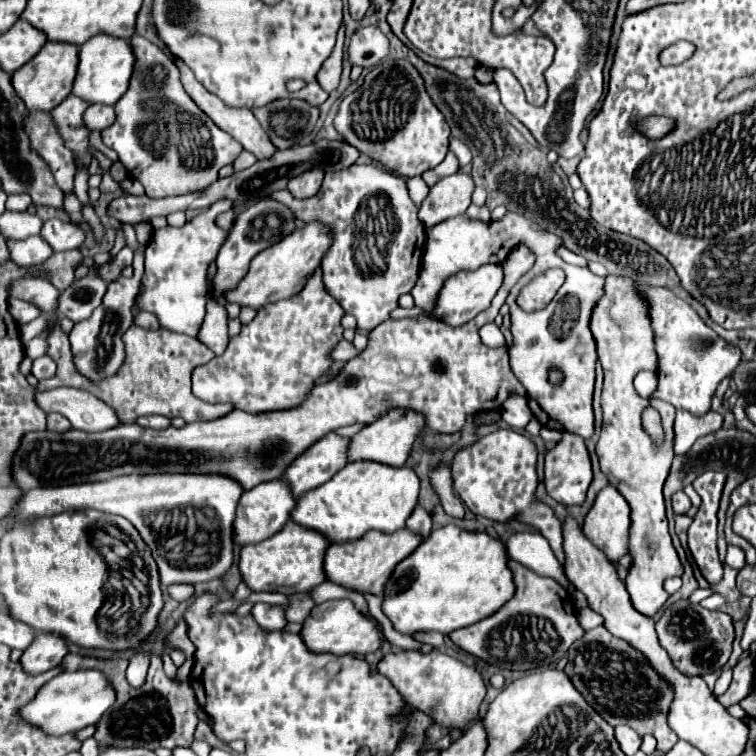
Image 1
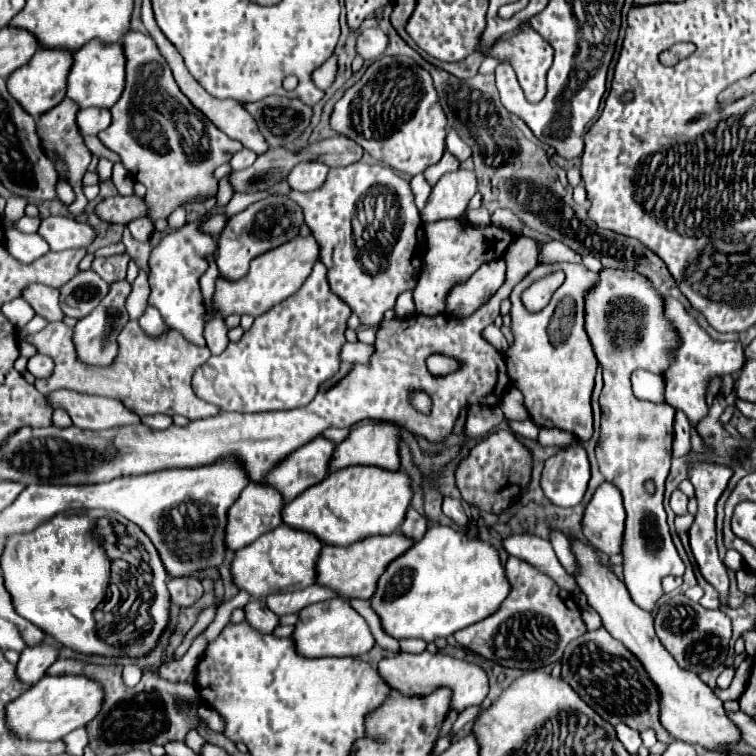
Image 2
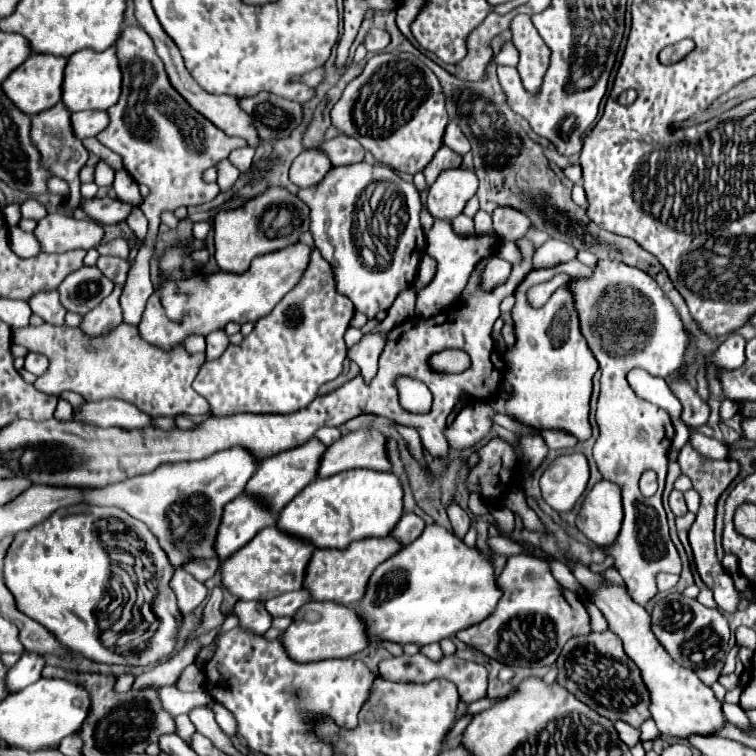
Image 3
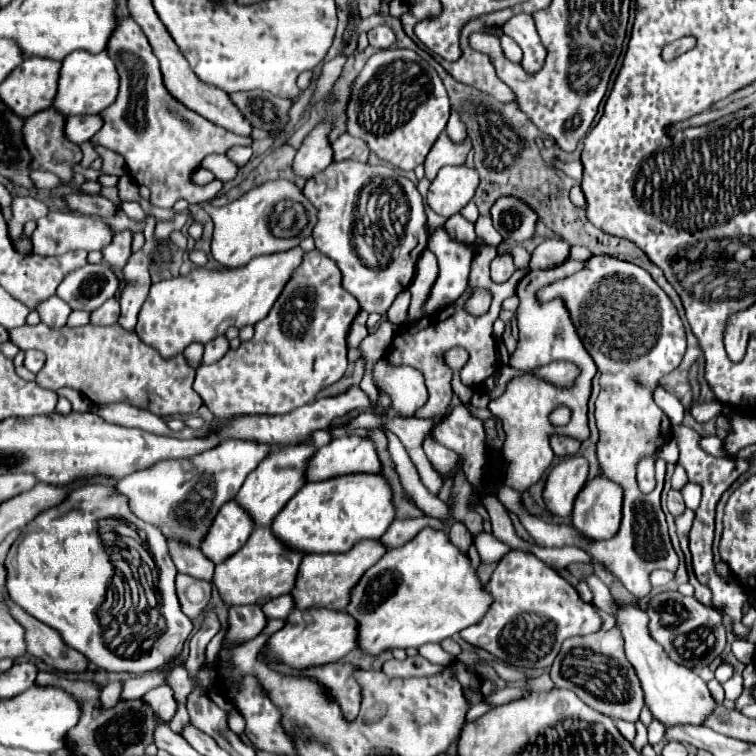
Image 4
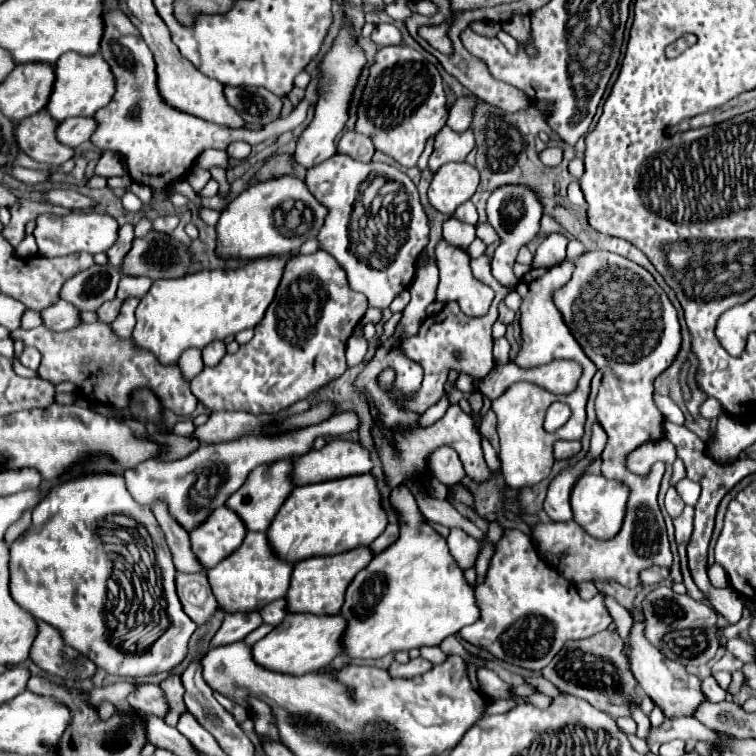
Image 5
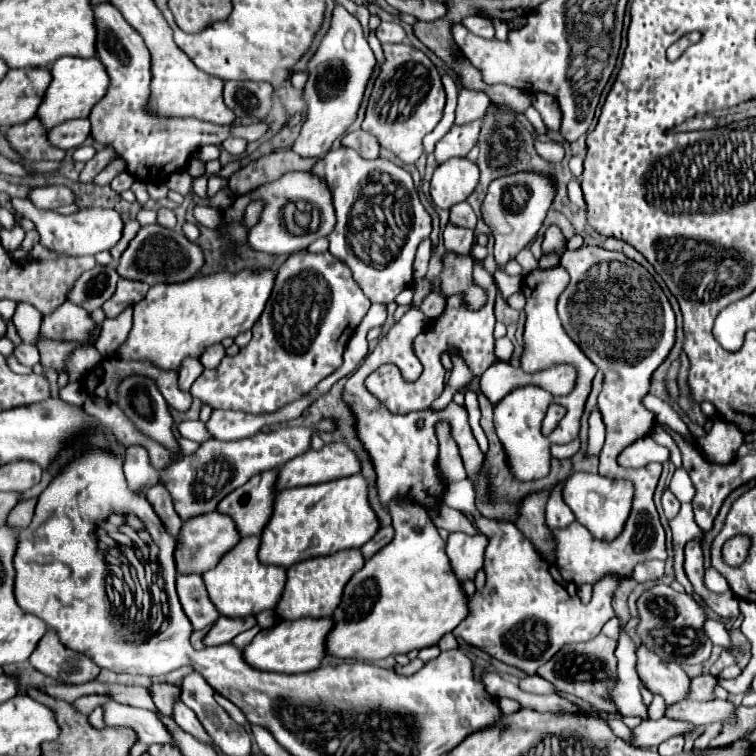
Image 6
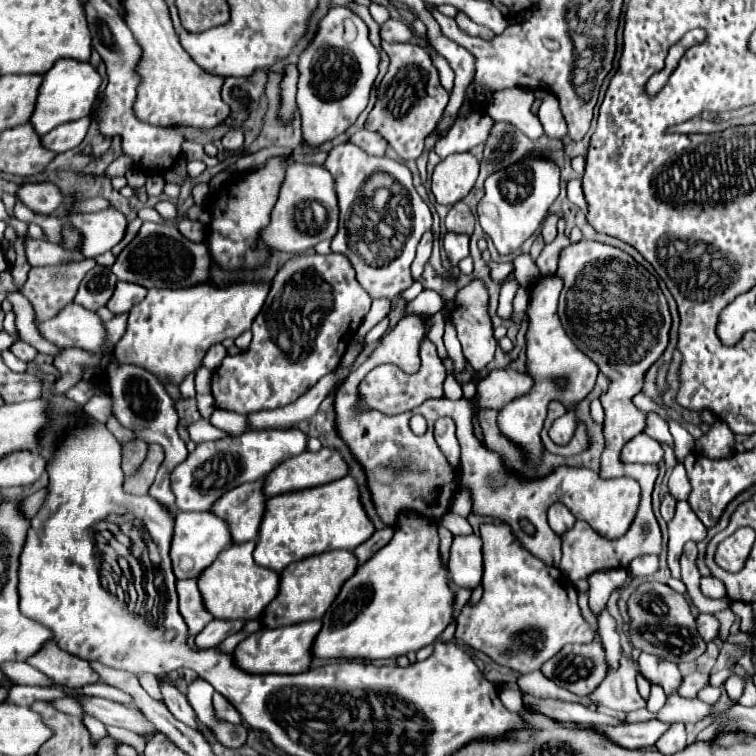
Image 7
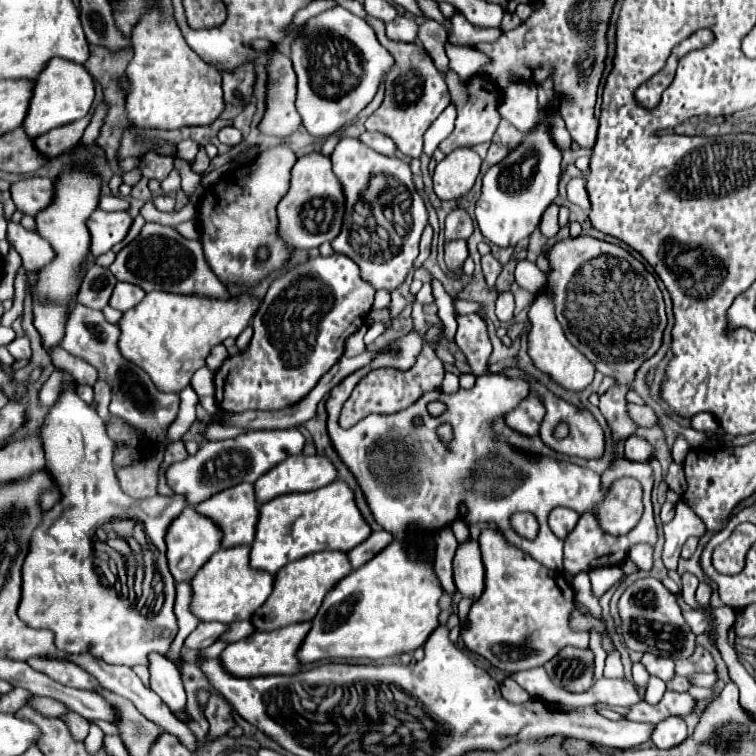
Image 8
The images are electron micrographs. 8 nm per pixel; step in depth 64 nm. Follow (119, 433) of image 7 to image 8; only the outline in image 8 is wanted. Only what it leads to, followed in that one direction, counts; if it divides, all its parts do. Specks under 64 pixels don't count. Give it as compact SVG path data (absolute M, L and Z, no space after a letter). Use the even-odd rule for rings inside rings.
M98 380L94 386L94 404L96 404L96 411L98 415L107 422L111 418L108 406L112 397L112 388L101 380Z

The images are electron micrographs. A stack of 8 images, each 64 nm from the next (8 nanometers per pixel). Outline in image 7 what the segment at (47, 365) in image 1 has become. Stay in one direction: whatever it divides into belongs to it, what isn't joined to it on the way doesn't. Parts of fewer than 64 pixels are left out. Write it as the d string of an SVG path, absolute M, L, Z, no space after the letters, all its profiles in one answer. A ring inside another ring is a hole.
M16 340L14 344L12 344L12 354L18 358L18 360L22 360L22 362L32 362L34 358L36 358L36 348L32 348L30 344L26 344L26 342L22 342L22 340Z

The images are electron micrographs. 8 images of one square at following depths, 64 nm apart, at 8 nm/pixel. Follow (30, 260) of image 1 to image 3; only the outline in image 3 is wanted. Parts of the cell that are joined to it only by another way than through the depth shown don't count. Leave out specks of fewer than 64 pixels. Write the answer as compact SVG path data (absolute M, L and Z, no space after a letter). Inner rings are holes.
M18 226L10 228L8 244L10 244L10 250L16 252L16 256L20 256L20 258L34 258L42 252L42 246L40 246L38 238L30 232L20 230Z

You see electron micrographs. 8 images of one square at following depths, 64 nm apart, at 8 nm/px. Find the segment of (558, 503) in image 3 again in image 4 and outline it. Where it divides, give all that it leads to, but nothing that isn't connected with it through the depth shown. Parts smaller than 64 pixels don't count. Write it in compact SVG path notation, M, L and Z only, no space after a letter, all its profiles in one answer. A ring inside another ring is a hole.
M570 456L550 468L544 484L544 502L556 516L572 514L574 500L588 480L588 460Z

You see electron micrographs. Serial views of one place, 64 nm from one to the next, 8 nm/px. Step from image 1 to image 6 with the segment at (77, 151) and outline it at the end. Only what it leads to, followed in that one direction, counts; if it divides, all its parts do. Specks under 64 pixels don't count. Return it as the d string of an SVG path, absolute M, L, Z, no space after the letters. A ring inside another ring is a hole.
M34 116L28 122L8 128L8 142L28 160L64 160L66 150L56 148L48 140L48 130L42 126L40 118Z

